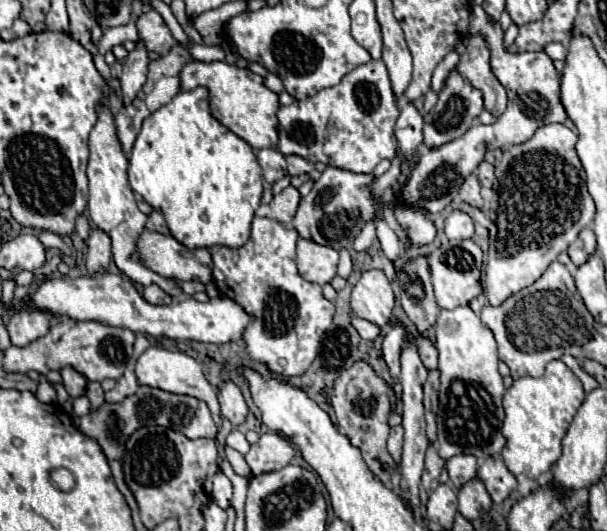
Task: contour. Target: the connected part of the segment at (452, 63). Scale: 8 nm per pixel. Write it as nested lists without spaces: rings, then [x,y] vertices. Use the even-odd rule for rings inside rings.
[[[450,51],[448,55],[439,63],[439,65],[434,70],[431,80],[431,88],[433,91],[439,92],[442,88],[444,79],[446,79],[448,73],[456,67],[460,59],[458,53]]]

